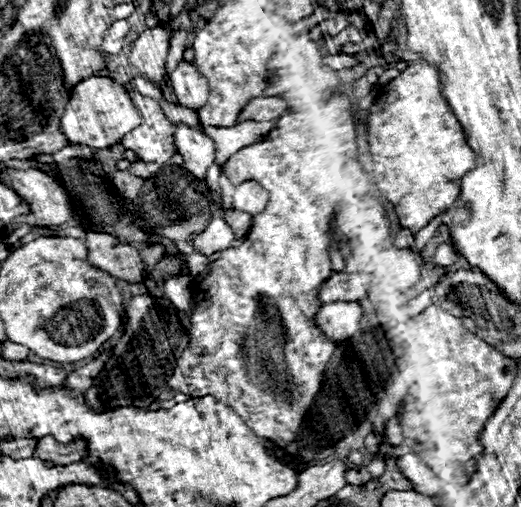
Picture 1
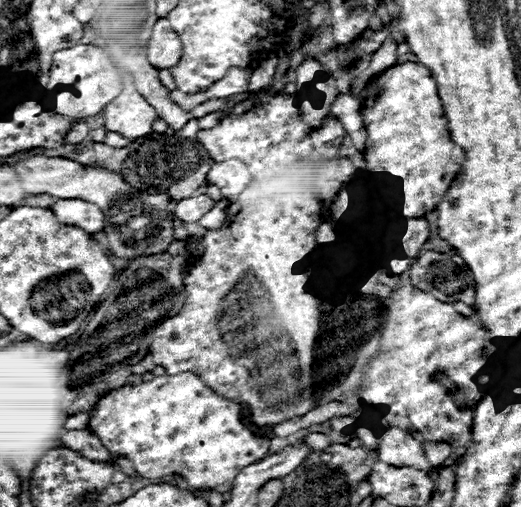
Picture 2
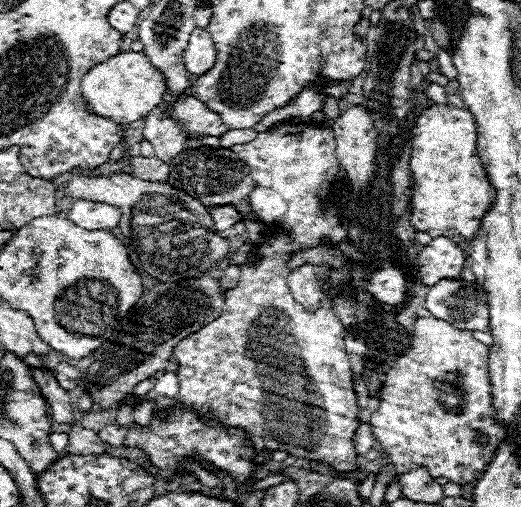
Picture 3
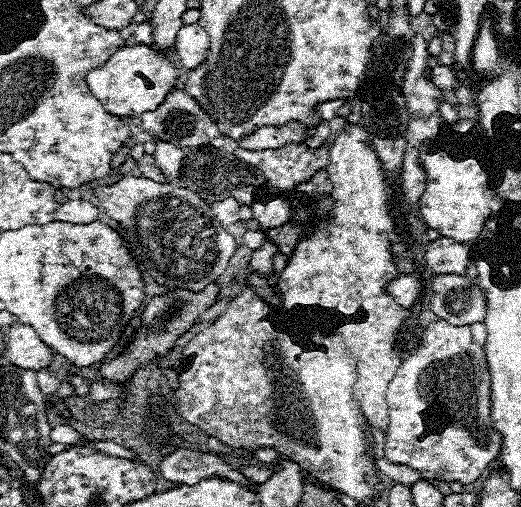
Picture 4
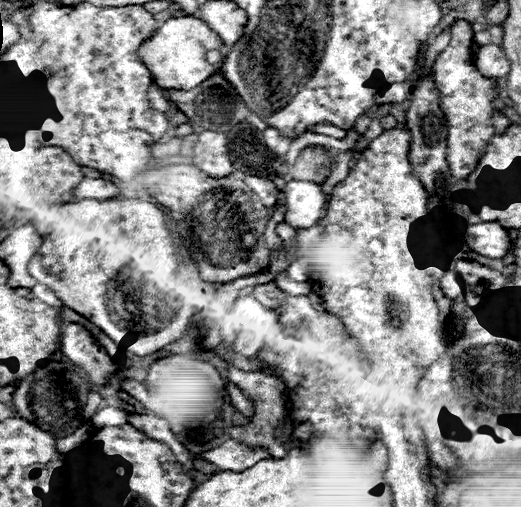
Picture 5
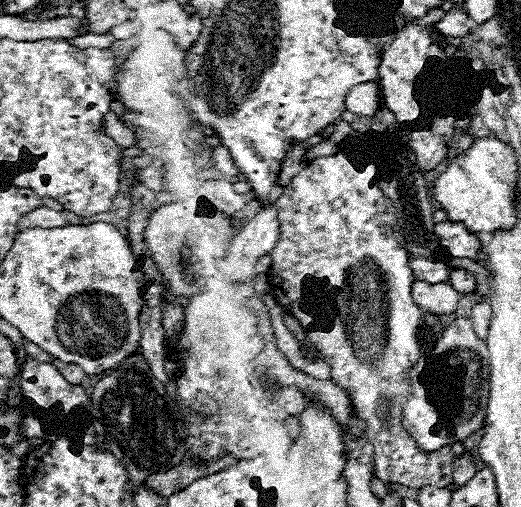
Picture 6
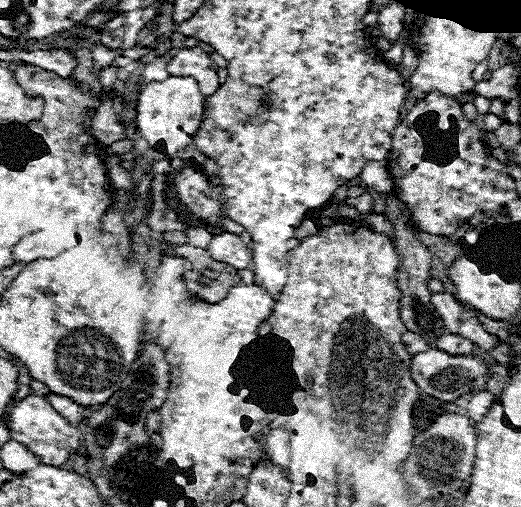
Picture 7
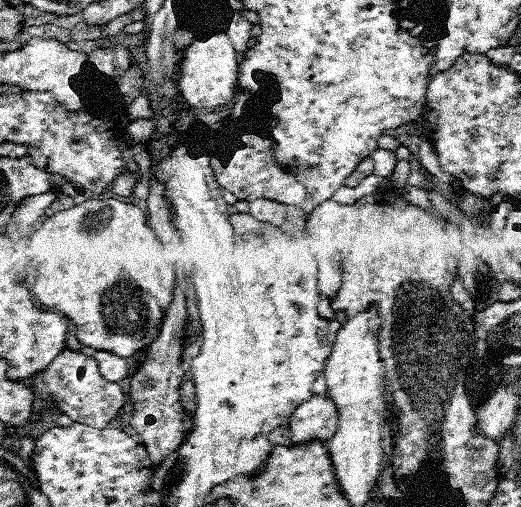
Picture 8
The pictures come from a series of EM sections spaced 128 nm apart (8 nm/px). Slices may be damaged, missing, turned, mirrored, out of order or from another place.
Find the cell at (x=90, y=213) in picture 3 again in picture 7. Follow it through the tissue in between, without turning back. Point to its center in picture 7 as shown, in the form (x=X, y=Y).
(x=29, y=248)

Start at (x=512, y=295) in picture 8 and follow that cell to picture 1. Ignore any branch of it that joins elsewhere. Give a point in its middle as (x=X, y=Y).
(x=450, y=384)

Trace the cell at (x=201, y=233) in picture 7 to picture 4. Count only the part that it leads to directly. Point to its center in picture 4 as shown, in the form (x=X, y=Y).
(x=168, y=157)

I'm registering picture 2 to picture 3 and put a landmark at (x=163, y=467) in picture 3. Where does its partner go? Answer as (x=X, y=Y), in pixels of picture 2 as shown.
(x=148, y=453)

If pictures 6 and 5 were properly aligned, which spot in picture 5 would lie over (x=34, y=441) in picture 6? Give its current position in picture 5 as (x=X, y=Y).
(x=79, y=418)

